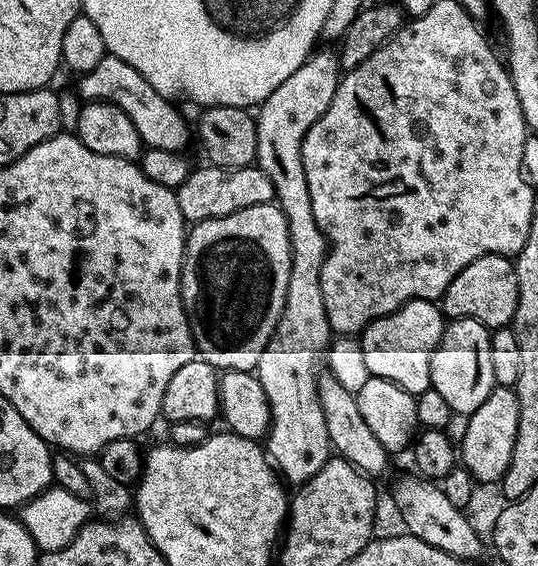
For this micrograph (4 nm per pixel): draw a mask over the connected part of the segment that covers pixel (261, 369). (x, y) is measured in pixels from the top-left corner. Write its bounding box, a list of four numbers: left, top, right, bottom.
[255,49,343,485]

